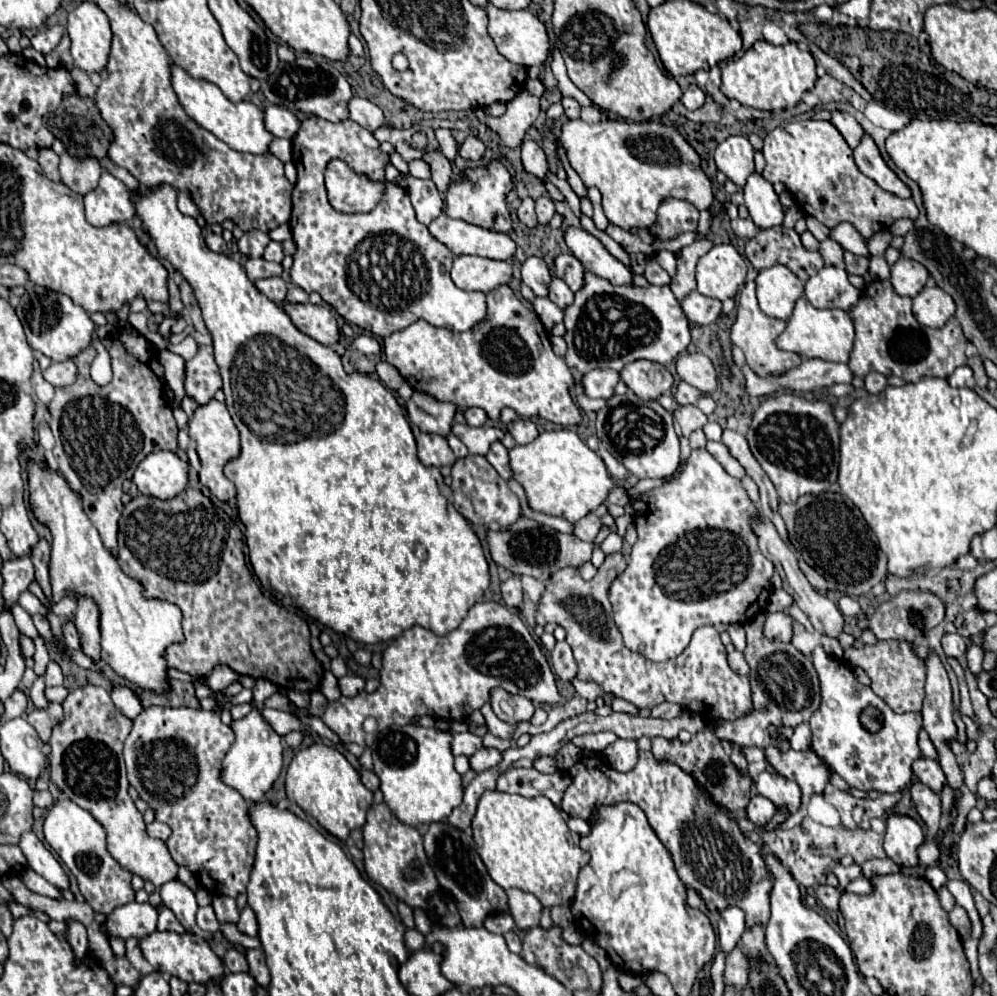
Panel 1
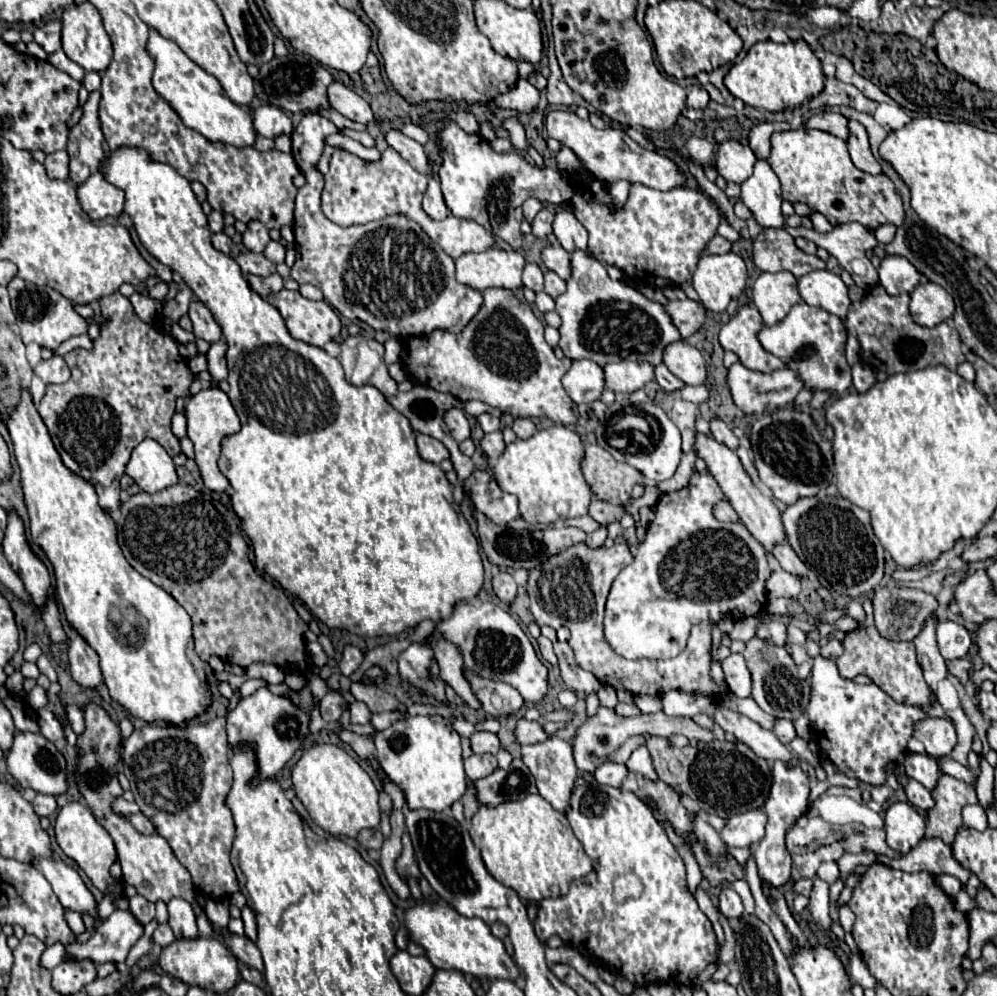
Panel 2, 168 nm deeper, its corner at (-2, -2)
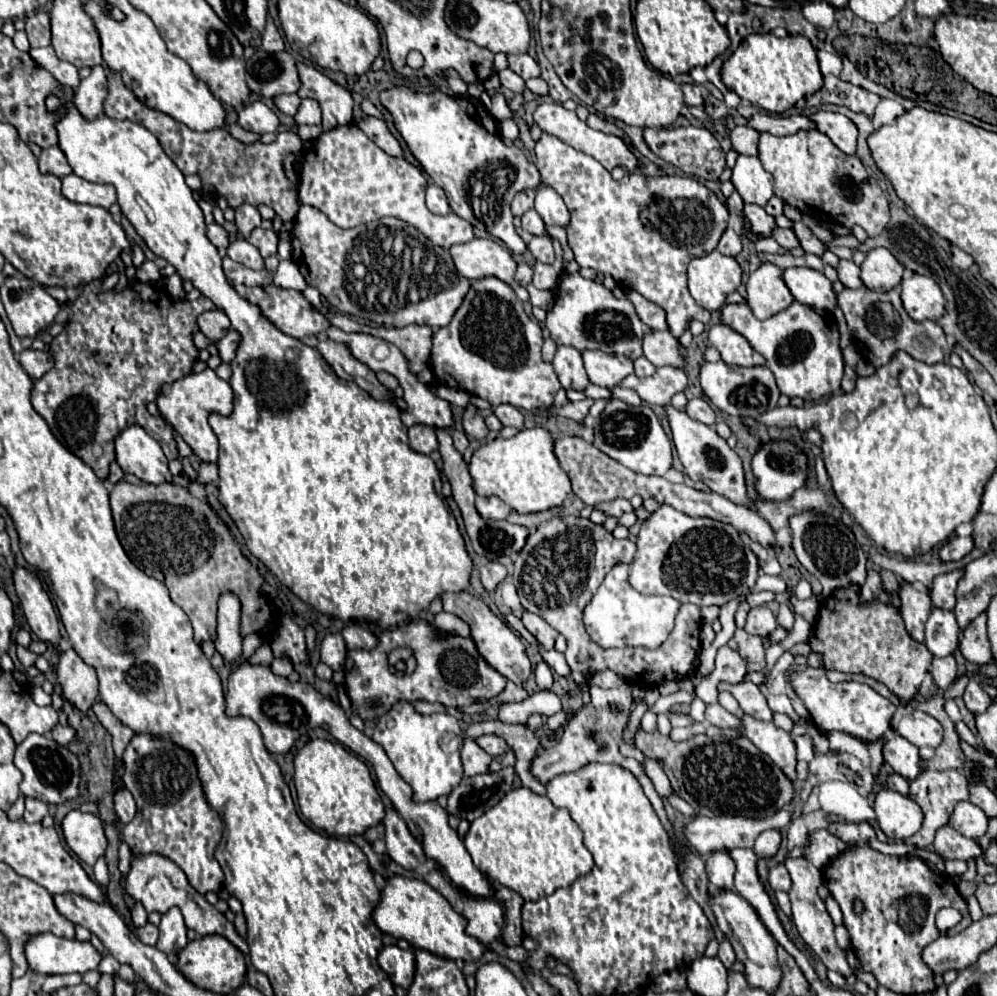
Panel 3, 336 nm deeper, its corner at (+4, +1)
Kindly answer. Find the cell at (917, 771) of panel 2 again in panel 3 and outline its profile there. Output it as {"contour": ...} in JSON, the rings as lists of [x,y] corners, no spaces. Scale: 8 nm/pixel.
{"contour":[[[898,734],[884,742],[882,754],[884,760],[892,766],[892,770],[908,780],[916,778],[922,770],[922,758],[918,754],[918,748]]]}

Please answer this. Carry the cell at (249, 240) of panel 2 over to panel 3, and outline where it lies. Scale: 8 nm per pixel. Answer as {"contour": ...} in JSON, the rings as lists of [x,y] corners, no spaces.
{"contour":[[[242,204],[242,206],[238,206],[234,212],[236,212],[238,232],[240,232],[244,238],[248,238],[248,236],[250,236],[250,230],[254,230],[256,226],[260,226],[260,220],[262,220],[260,212],[258,212],[256,206],[252,206],[252,204]]]}

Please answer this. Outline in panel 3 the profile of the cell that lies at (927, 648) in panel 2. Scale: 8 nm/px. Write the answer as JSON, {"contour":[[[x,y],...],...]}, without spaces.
{"contour":[[[902,584],[900,586],[900,614],[904,618],[906,630],[910,636],[918,642],[924,638],[924,624],[926,618],[930,616],[930,596],[926,590],[918,590],[912,584]]]}

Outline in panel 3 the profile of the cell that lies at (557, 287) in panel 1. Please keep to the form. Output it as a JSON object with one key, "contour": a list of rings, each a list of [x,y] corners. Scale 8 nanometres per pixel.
{"contour":[[[536,262],[534,264],[534,276],[532,276],[532,284],[540,290],[552,290],[554,284],[556,284],[556,268],[552,264],[542,264],[542,262]]]}

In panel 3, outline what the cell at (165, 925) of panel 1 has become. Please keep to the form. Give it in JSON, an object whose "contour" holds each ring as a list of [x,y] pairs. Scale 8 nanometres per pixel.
{"contour":[[[144,924],[144,926],[140,926],[138,930],[136,930],[136,936],[144,942],[144,944],[148,944],[148,946],[156,946],[156,940],[158,940],[158,928],[154,926],[154,924]]]}

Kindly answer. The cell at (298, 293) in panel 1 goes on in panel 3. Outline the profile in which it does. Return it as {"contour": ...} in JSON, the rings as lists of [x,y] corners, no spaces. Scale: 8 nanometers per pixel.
{"contour":[[[280,260],[280,266],[274,272],[274,284],[280,288],[292,288],[298,292],[302,292],[308,286],[298,266],[292,260]]]}

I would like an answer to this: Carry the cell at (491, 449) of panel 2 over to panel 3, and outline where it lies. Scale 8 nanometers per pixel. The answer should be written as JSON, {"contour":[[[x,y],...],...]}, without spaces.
{"contour":[[[466,406],[464,408],[464,416],[462,416],[462,426],[464,426],[464,432],[468,436],[474,436],[478,440],[484,440],[486,434],[488,434],[488,428],[484,424],[484,418],[476,412],[474,406]]]}

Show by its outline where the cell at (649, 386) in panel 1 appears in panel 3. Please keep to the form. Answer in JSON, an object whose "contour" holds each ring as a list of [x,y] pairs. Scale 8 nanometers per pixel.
{"contour":[[[582,350],[582,360],[590,382],[602,388],[614,388],[622,382],[622,378],[632,374],[632,360],[626,356],[602,350]]]}

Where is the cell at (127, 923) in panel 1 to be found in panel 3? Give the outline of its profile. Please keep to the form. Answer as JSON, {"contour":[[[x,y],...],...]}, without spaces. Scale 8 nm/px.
{"contour":[[[50,932],[32,934],[24,944],[24,954],[32,972],[42,976],[84,974],[96,970],[102,956],[90,942],[58,938]]]}

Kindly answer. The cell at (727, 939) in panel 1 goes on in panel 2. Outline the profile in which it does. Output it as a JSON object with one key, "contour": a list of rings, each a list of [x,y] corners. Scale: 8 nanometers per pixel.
{"contour":[[[724,887],[720,891],[720,905],[718,905],[718,909],[722,911],[722,915],[726,919],[740,919],[742,913],[744,913],[740,895],[732,887]]]}

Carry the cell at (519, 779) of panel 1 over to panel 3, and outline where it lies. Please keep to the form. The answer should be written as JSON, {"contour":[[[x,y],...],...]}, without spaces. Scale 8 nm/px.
{"contour":[[[514,768],[462,778],[462,782],[448,796],[446,812],[460,820],[474,822],[478,816],[482,816],[482,812],[496,806],[512,790],[512,780]]]}

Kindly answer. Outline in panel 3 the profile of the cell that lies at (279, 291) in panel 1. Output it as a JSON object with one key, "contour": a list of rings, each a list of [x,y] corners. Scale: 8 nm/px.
{"contour":[[[228,256],[222,258],[222,270],[232,284],[244,284],[244,286],[270,286],[272,284],[272,274],[268,270],[250,270],[230,260]]]}

